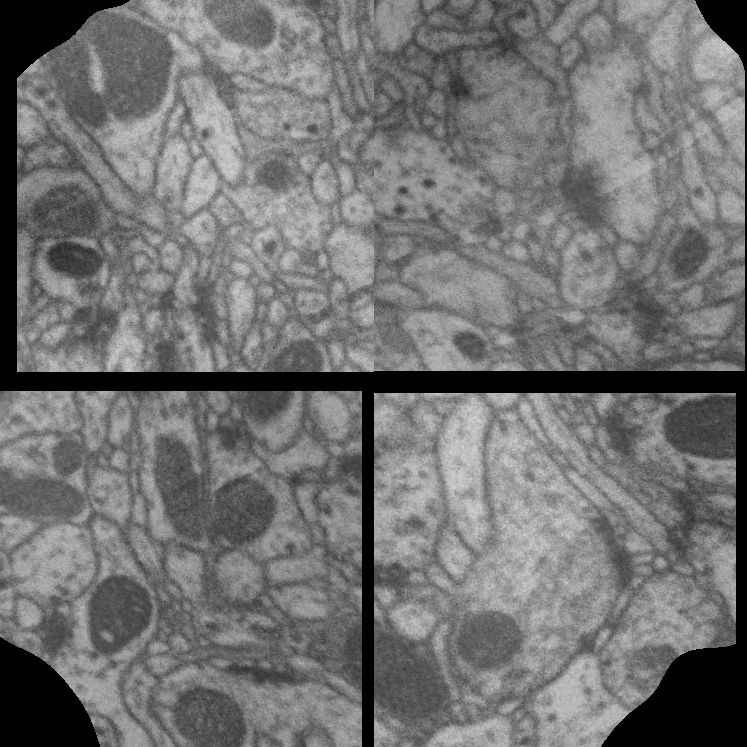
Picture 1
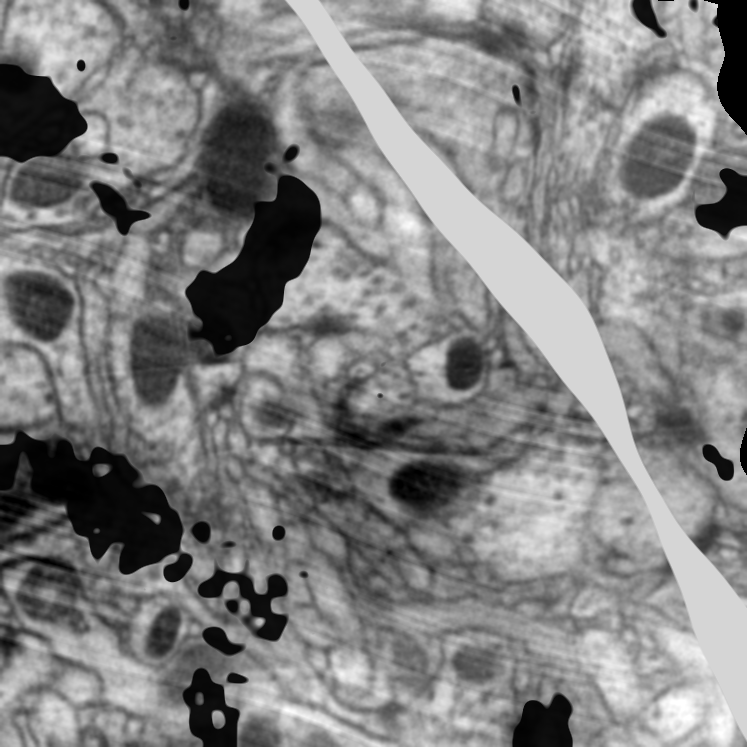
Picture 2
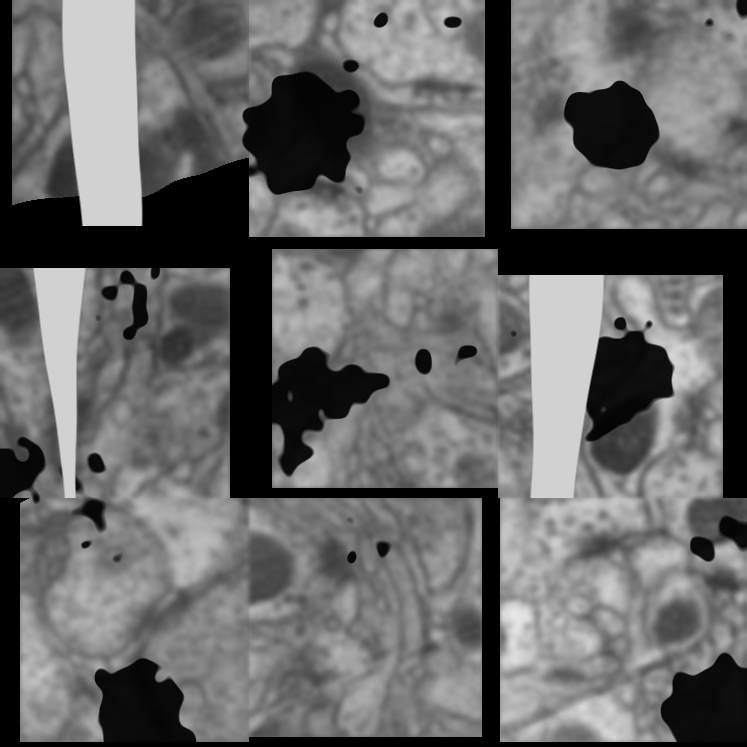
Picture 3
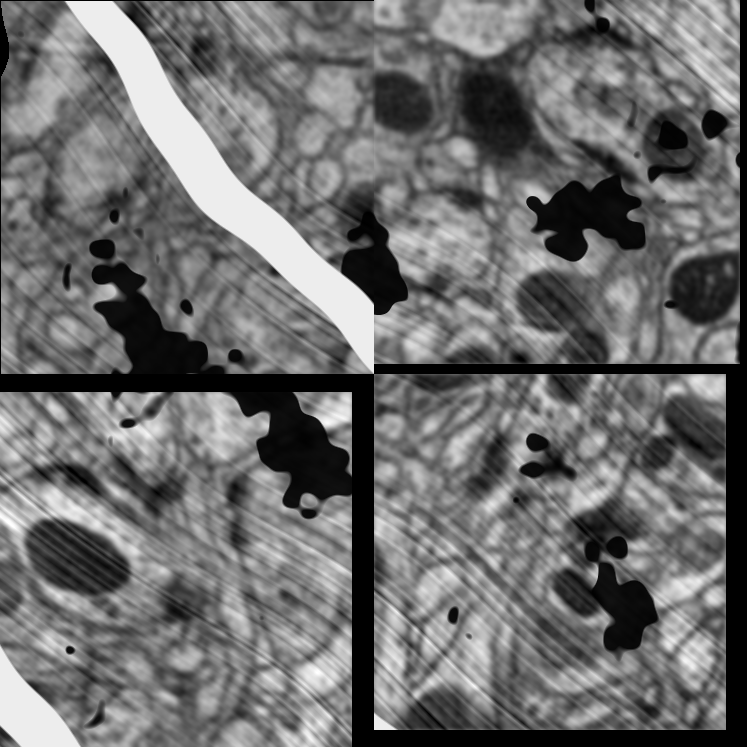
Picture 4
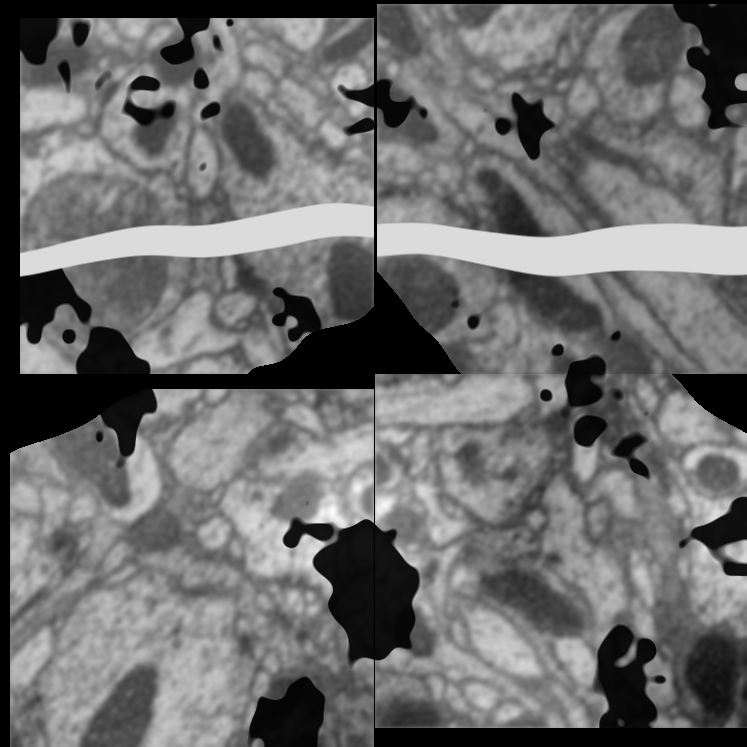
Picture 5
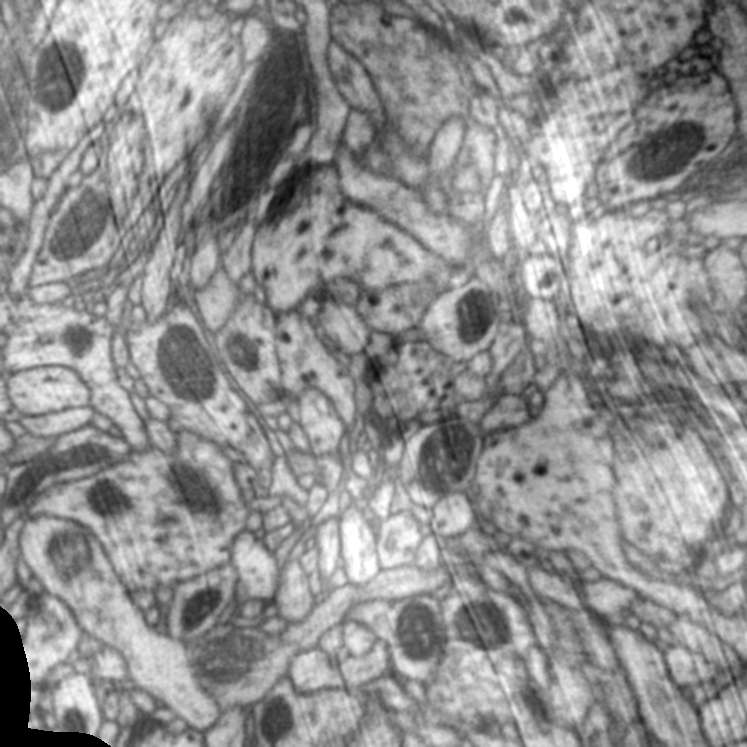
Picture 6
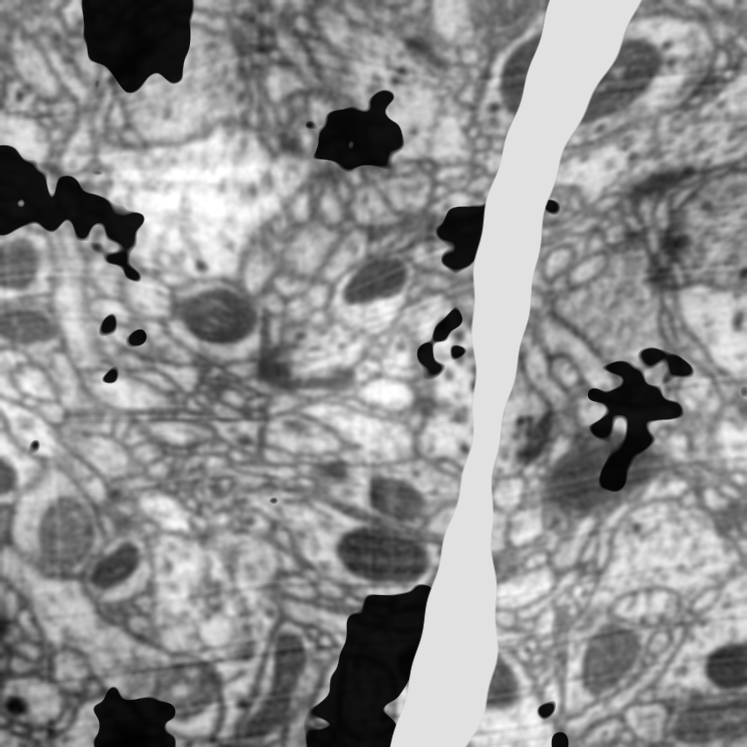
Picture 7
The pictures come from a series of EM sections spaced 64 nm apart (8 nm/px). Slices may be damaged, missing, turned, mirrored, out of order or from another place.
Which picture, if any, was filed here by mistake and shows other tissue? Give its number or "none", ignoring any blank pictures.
5

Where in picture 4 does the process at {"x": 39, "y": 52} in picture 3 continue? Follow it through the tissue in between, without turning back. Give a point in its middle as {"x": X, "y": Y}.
{"x": 437, "y": 636}

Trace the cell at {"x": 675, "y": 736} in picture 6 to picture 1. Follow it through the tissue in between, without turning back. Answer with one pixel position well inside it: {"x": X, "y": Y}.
{"x": 396, "y": 15}

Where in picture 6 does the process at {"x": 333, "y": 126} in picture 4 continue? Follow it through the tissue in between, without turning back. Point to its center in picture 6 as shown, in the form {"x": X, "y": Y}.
{"x": 450, "y": 515}

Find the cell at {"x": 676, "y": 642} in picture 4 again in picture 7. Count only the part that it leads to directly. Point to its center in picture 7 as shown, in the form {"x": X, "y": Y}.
{"x": 69, "y": 668}

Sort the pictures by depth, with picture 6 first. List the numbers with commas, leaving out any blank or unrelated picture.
6, 7, 2, 3, 1, 4

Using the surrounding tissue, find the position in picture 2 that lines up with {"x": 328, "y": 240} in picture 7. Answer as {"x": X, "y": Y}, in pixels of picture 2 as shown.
{"x": 515, "y": 399}

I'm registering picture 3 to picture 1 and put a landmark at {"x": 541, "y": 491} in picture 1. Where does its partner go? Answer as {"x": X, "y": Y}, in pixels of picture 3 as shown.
{"x": 419, "y": 504}

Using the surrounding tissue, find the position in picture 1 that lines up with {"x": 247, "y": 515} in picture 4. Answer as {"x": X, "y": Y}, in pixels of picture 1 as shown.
{"x": 604, "y": 549}

